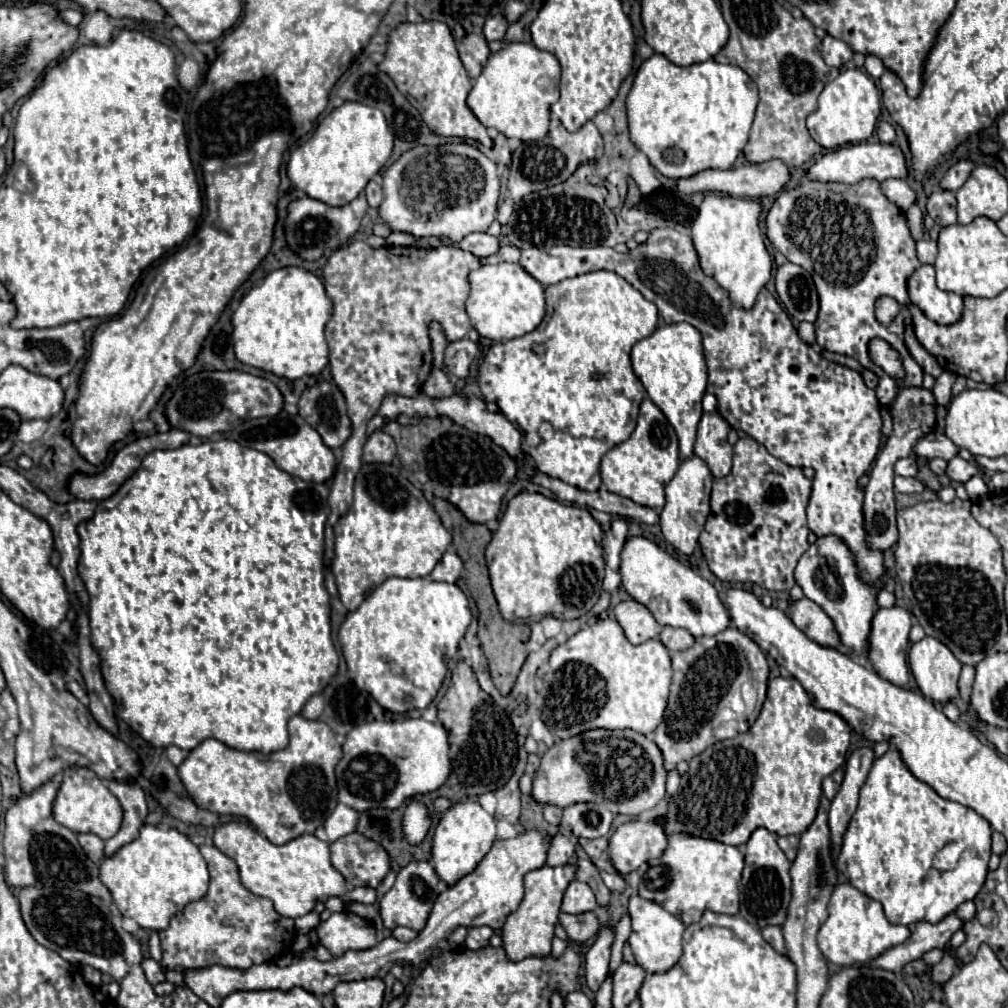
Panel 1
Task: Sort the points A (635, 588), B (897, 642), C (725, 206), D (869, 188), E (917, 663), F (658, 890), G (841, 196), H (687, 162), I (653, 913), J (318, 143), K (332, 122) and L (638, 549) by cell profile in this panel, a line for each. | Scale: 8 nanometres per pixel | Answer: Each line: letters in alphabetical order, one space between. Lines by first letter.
A L
B
C
D G
E
F
H
I
J K

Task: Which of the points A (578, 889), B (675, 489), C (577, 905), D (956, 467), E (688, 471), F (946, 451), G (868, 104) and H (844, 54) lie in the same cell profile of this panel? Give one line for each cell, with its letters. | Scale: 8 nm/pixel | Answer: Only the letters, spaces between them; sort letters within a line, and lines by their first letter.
A C
B E
D
F
G
H

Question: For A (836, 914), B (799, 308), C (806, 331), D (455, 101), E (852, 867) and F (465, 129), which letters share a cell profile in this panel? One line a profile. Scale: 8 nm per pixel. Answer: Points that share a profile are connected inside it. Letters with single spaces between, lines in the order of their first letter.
A
B
C
D F
E

